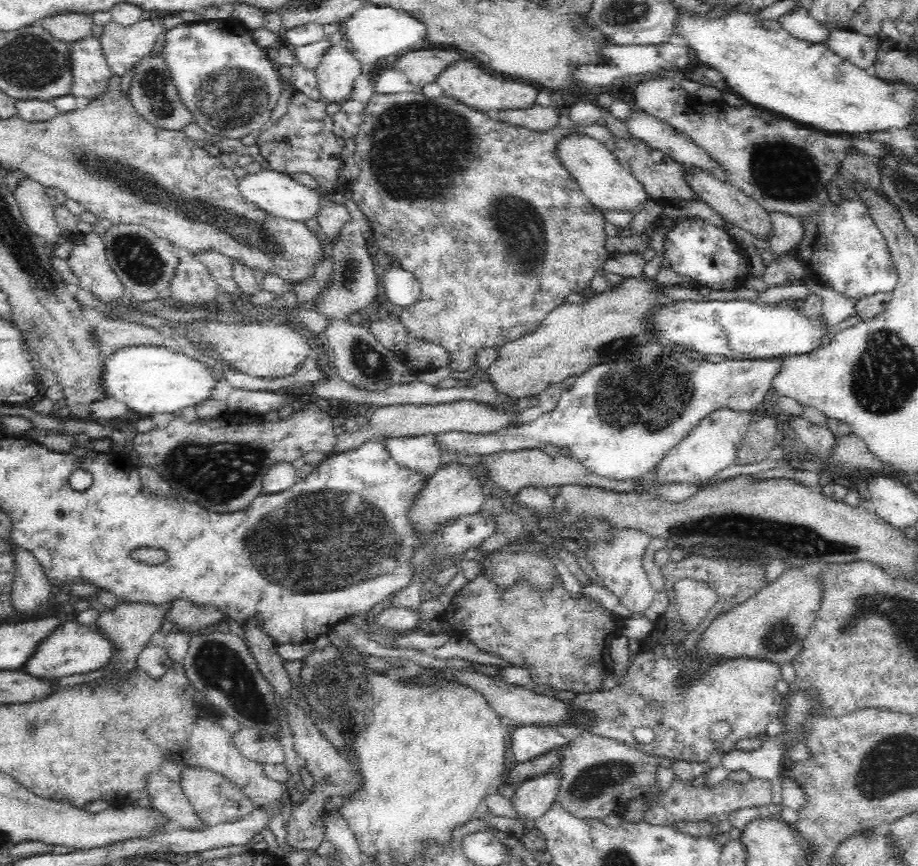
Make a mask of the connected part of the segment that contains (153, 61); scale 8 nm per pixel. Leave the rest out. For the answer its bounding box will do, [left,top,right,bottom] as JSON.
[128,53,194,131]

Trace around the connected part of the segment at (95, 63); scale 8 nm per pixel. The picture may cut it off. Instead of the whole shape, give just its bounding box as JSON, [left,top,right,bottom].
[70,35,113,101]

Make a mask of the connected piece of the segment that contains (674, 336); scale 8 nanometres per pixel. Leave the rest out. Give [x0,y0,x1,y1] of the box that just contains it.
[652,300,830,360]

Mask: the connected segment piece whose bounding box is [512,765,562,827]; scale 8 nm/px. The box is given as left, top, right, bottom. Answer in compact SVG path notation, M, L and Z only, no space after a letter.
M558 765L516 787L516 798L512 798L512 803L520 819L531 827L535 818L546 812L556 800L556 794L560 792L560 780L562 769L561 765Z

